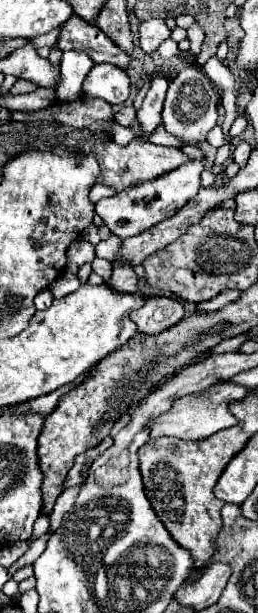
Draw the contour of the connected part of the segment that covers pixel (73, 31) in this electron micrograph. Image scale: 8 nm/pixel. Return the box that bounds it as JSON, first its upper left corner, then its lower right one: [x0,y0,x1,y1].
[56,16,130,70]

